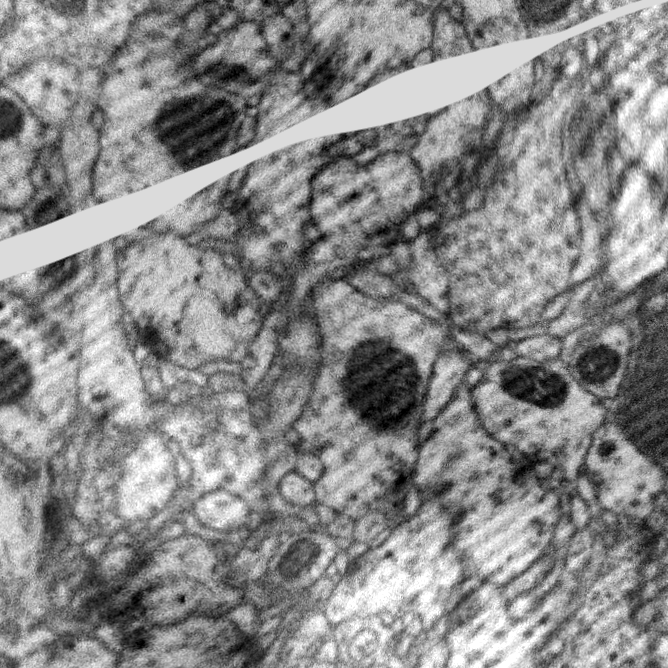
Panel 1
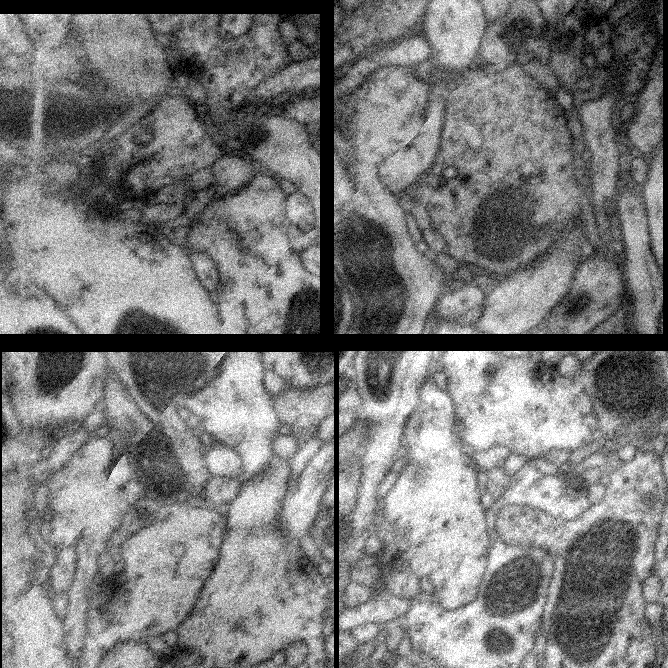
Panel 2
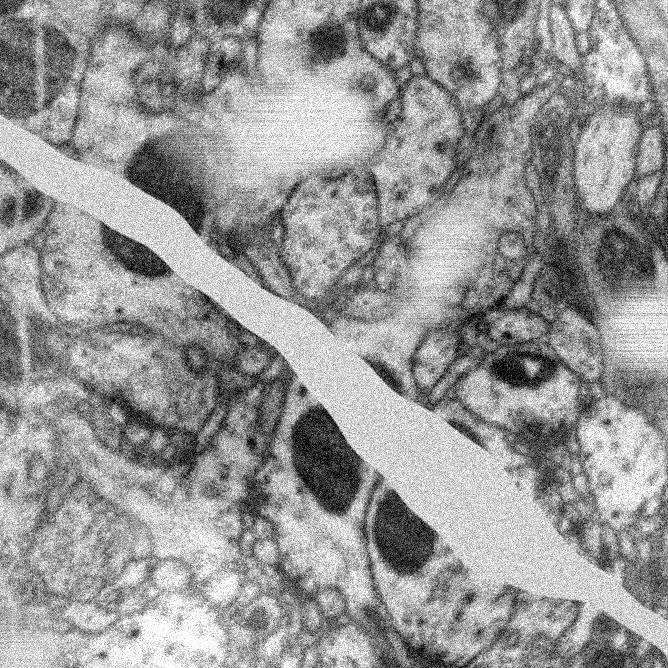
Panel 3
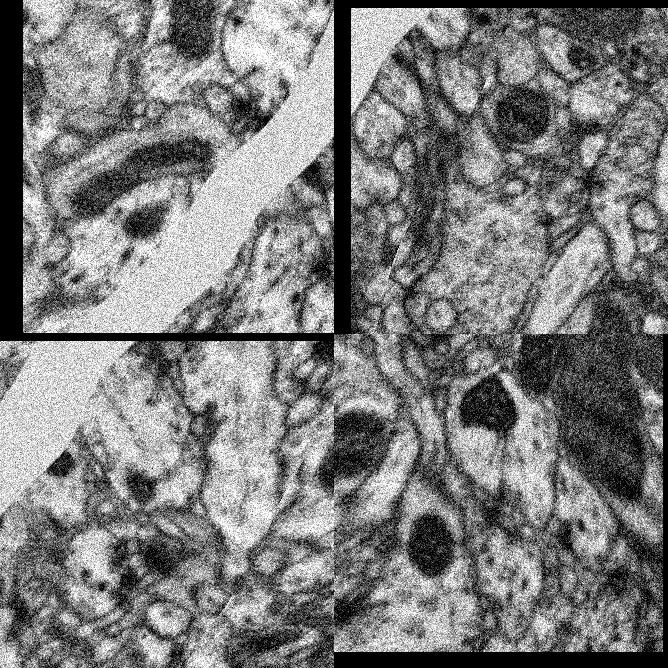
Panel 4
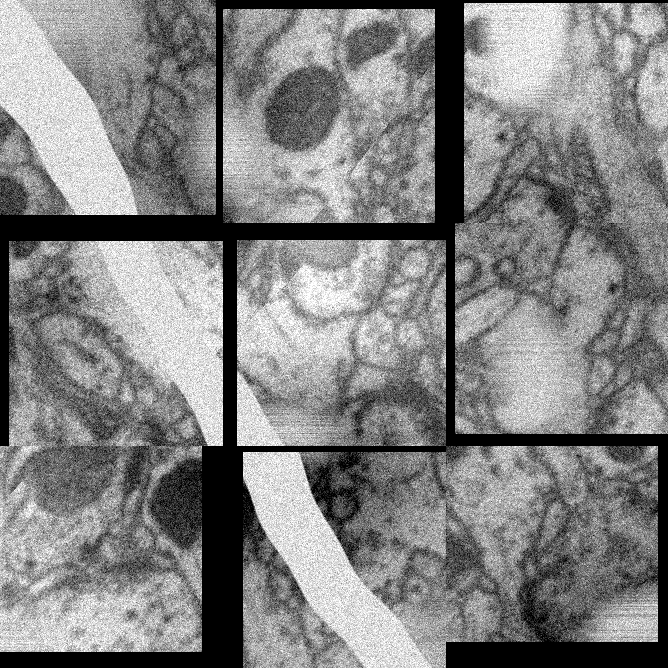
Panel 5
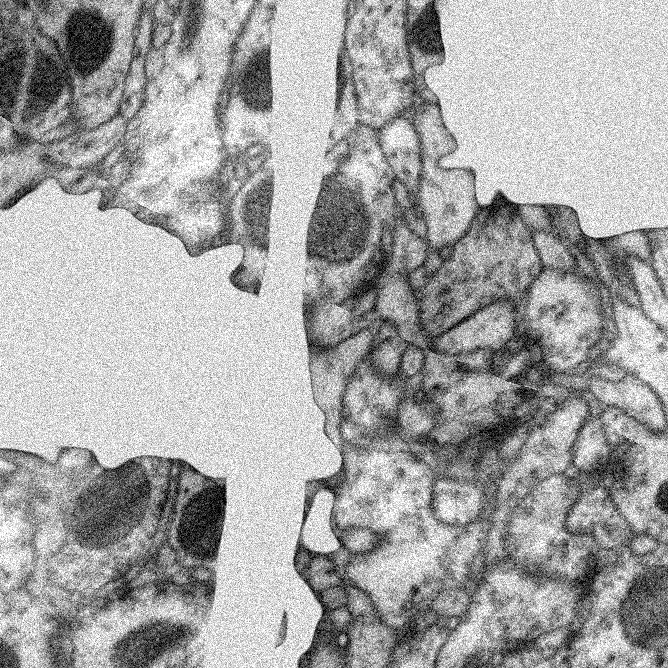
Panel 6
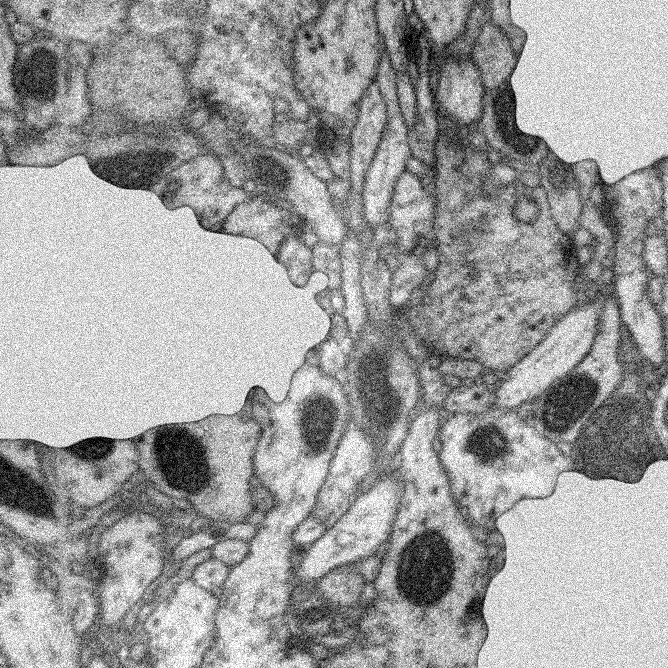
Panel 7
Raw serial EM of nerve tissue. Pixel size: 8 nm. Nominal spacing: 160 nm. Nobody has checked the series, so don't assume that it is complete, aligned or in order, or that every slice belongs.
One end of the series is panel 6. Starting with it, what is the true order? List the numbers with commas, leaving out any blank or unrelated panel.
6, 5, 3, 1, 4, 7, 2

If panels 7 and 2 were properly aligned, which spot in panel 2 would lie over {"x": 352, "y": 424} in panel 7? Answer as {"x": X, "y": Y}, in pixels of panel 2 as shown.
{"x": 347, "y": 313}

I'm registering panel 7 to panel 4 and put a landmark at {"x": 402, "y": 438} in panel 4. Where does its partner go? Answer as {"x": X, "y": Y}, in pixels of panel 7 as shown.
{"x": 401, "y": 459}

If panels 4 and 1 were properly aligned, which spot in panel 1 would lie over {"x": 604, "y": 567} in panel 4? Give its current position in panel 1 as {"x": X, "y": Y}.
{"x": 626, "y": 506}

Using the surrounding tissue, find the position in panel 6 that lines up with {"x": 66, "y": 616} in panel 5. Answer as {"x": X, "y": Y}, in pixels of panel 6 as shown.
{"x": 103, "y": 629}

